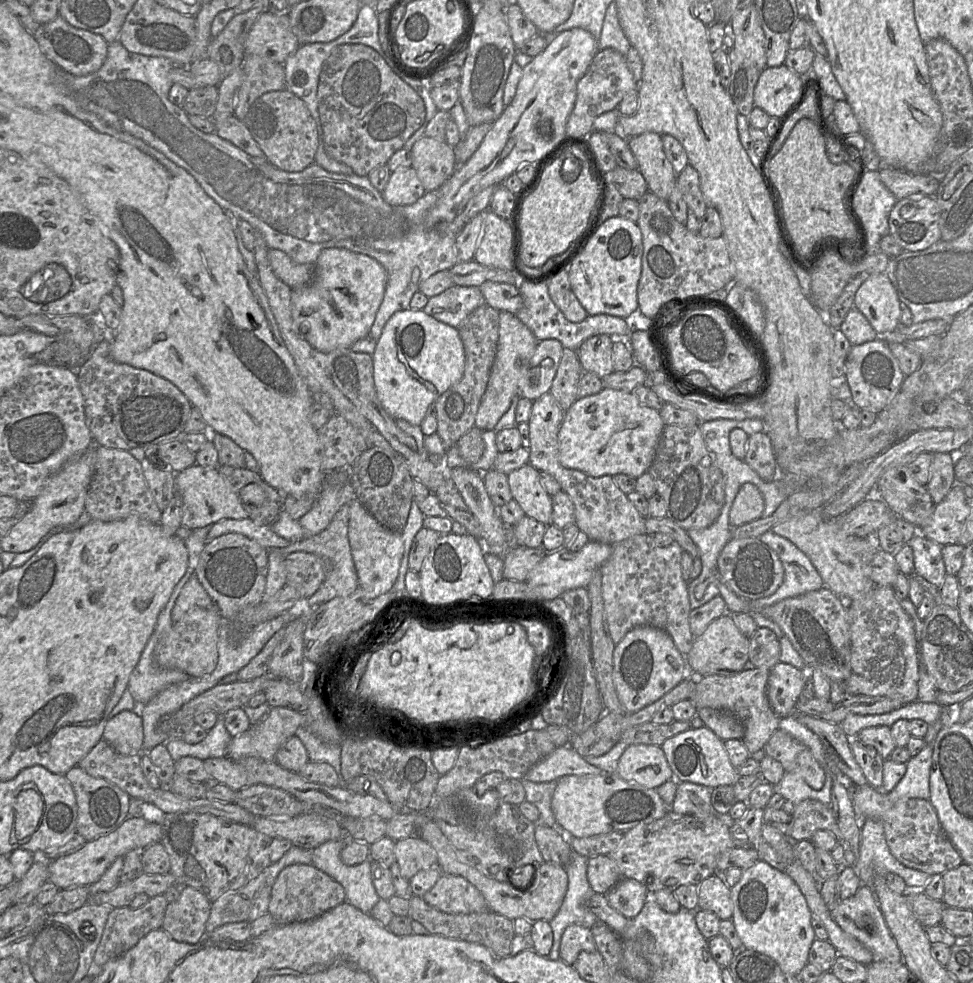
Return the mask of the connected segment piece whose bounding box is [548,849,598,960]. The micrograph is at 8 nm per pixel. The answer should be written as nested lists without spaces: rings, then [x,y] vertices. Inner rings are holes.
[[[572,849],[571,859],[565,868],[568,875],[568,889],[557,914],[549,921],[553,944],[548,958],[560,960],[560,941],[565,929],[572,924],[592,928],[598,919],[587,907],[587,899],[592,889],[587,879],[589,858]]]

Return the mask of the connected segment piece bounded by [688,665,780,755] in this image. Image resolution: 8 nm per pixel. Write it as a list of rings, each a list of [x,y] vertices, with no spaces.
[[[747,665],[744,670],[730,675],[697,676],[695,690],[688,699],[697,710],[708,707],[736,717],[744,726],[742,742],[750,755],[763,749],[779,728],[780,718],[772,710],[766,694],[769,670]]]

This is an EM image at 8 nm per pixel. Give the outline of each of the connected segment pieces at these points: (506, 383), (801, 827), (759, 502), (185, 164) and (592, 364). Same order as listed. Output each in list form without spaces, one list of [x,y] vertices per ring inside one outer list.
[[[499,312],[499,339],[497,352],[491,367],[486,391],[482,397],[475,426],[481,430],[493,430],[500,418],[510,407],[512,398],[518,394],[519,381],[532,358],[538,340],[531,330],[515,314]]]
[[[806,799],[800,803],[794,805],[792,813],[793,826],[790,831],[790,835],[786,837],[792,837],[797,841],[808,840],[810,841],[813,834],[817,830],[824,830],[830,832],[837,839],[837,844],[842,842],[842,834],[834,817],[831,804],[826,805],[820,801],[813,799]]]
[[[744,483],[729,512],[729,523],[731,527],[739,527],[762,518],[765,504],[760,490],[752,483]]]
[[[115,41],[109,44],[107,57],[99,70],[85,76],[74,76],[72,74],[62,72],[62,85],[76,99],[83,109],[95,114],[106,125],[142,140],[149,146],[163,153],[176,165],[184,168],[196,179],[203,190],[224,210],[230,210],[235,213],[239,219],[248,221],[255,231],[264,237],[270,249],[278,249],[285,252],[294,262],[298,264],[315,264],[321,251],[327,248],[343,248],[352,252],[368,255],[377,260],[385,268],[387,273],[387,284],[384,298],[378,309],[375,321],[369,334],[369,336],[377,342],[390,317],[398,311],[410,309],[411,299],[419,290],[419,286],[423,281],[439,271],[449,271],[458,263],[458,251],[456,246],[457,232],[452,232],[451,226],[447,226],[447,224],[450,222],[442,222],[432,229],[427,229],[424,226],[424,219],[427,213],[433,208],[438,200],[438,191],[426,192],[414,204],[406,206],[393,206],[384,200],[382,193],[371,184],[368,176],[359,176],[355,173],[351,175],[333,173],[325,170],[316,163],[312,164],[301,172],[286,172],[276,168],[265,159],[250,156],[234,144],[219,137],[215,132],[213,134],[206,134],[195,128],[191,124],[188,115],[179,106],[170,102],[168,94],[172,86],[172,82],[169,79],[169,72],[174,65],[175,64],[171,60],[165,57],[154,57],[132,53],[128,51],[119,41]]]
[[[606,334],[595,335],[585,340],[576,350],[584,372],[603,378],[614,372],[613,342]]]

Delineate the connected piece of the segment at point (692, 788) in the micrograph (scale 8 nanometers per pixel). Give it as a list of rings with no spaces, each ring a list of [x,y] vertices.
[[[677,782],[671,810],[677,814],[691,815],[699,819],[705,819],[708,815],[721,815],[711,804],[713,789],[691,782]]]

